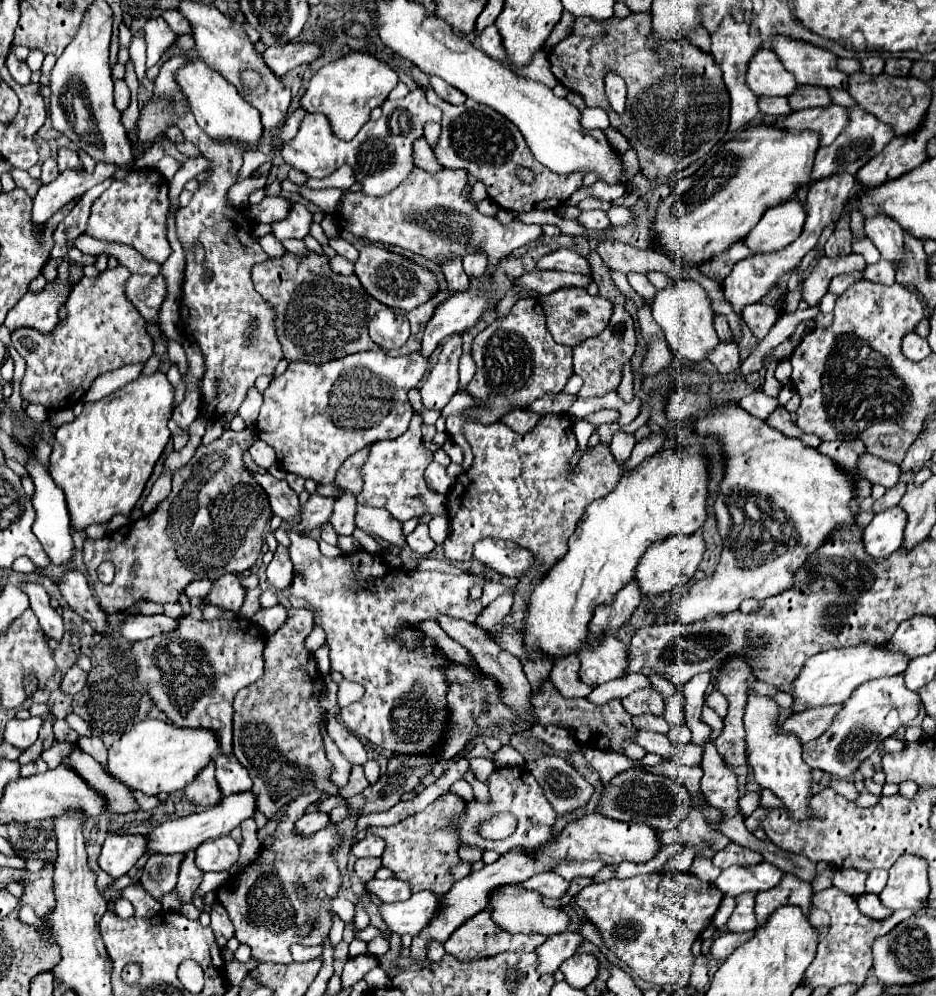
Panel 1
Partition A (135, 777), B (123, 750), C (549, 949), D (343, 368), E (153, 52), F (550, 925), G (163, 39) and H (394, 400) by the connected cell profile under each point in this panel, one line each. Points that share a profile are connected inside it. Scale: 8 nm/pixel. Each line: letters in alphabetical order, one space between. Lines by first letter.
A B
C
D H
E G
F

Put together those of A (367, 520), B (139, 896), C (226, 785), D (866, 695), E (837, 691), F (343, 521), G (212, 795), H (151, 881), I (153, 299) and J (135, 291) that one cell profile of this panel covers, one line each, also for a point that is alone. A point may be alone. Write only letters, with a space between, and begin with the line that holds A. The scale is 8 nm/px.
A
B
C
D
E
F
G
H
I J

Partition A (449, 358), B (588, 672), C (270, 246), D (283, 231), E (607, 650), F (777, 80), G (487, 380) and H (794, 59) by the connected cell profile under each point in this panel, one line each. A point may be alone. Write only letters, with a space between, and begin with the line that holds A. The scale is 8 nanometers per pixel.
A
B E
C
D
F
G
H

